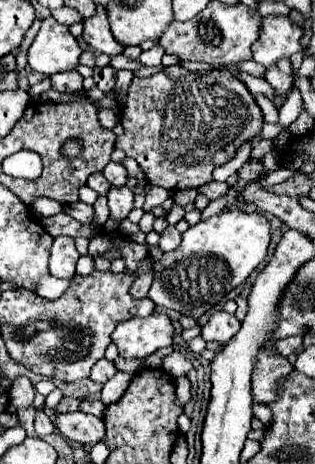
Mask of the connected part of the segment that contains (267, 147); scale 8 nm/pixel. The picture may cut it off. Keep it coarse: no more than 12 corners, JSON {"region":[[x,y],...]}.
{"region":[[259,140],[251,160],[261,160],[275,148],[273,140]]}

